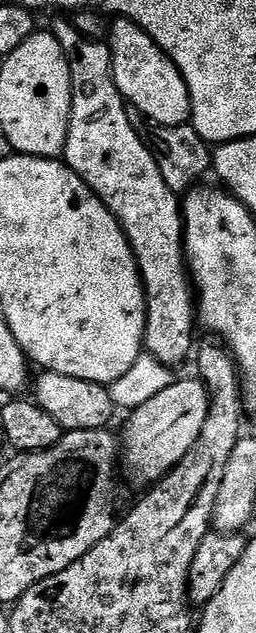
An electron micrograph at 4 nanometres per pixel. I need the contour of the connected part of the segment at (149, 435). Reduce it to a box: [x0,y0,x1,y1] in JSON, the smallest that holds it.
[120,377,210,485]

